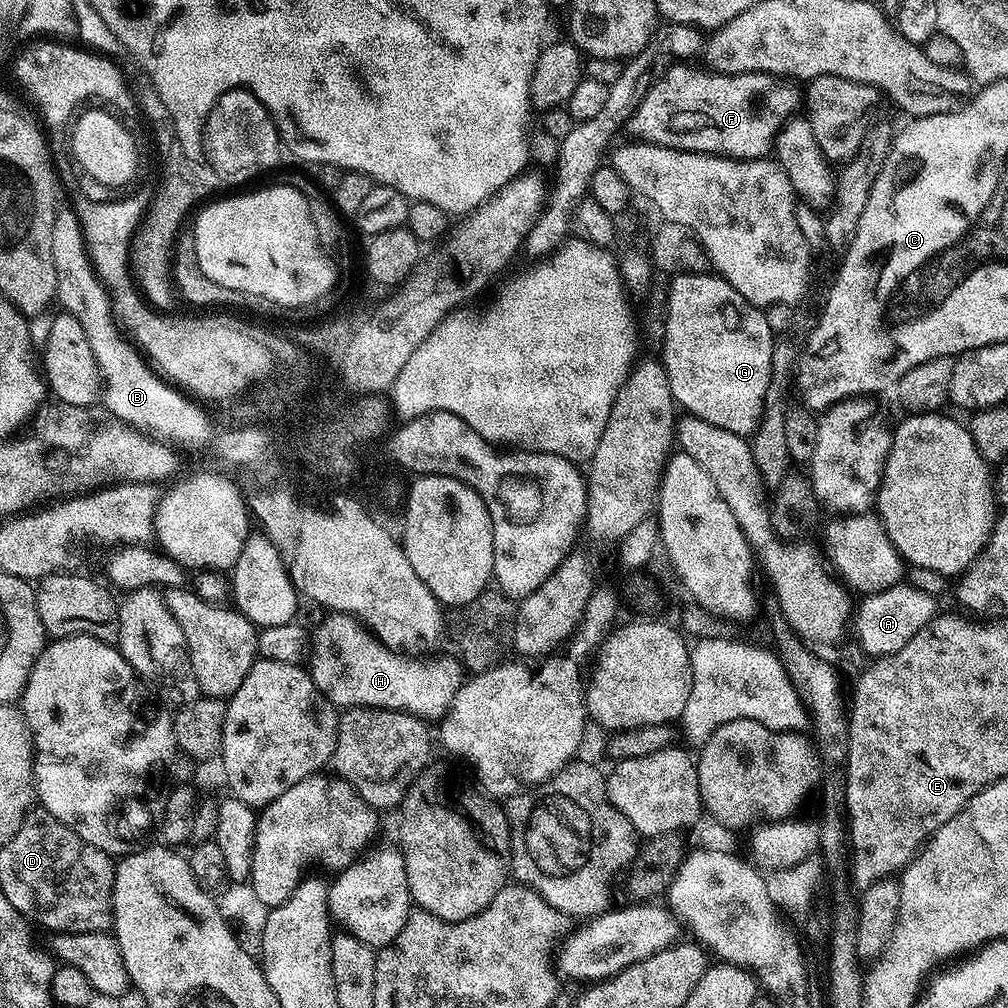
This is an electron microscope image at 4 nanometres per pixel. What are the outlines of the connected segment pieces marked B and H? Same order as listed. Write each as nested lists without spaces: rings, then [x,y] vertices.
[[[60,210],[57,211],[53,237],[51,238],[51,254],[54,259],[54,268],[55,268],[55,276],[56,276],[56,300],[58,304],[61,304],[63,308],[61,308],[67,315],[70,315],[78,320],[79,326],[81,326],[82,330],[85,331],[86,342],[89,343],[90,350],[93,351],[94,360],[98,365],[98,372],[100,376],[101,383],[101,401],[109,411],[108,414],[111,417],[117,419],[120,423],[124,423],[129,427],[132,427],[137,432],[141,432],[143,435],[149,435],[153,439],[159,440],[161,443],[166,443],[170,446],[182,447],[186,450],[190,450],[192,452],[196,450],[200,450],[206,447],[211,438],[213,441],[214,432],[212,436],[212,424],[207,416],[207,414],[194,403],[196,403],[193,399],[190,399],[187,395],[184,395],[179,389],[176,389],[173,385],[170,385],[163,377],[160,377],[152,368],[151,365],[145,360],[145,357],[125,338],[122,337],[121,329],[119,325],[116,323],[115,316],[112,313],[112,307],[109,302],[108,294],[104,289],[104,285],[101,283],[99,279],[96,277],[96,273],[92,268],[92,264],[89,262],[88,252],[85,250],[84,246],[84,236],[81,234],[80,223],[77,220],[76,213],[71,210]]]
[[[342,612],[325,616],[328,617],[317,626],[316,633],[311,633],[306,667],[318,690],[337,709],[393,708],[428,722],[444,715],[462,683],[459,659],[409,658],[385,647],[356,617]]]

